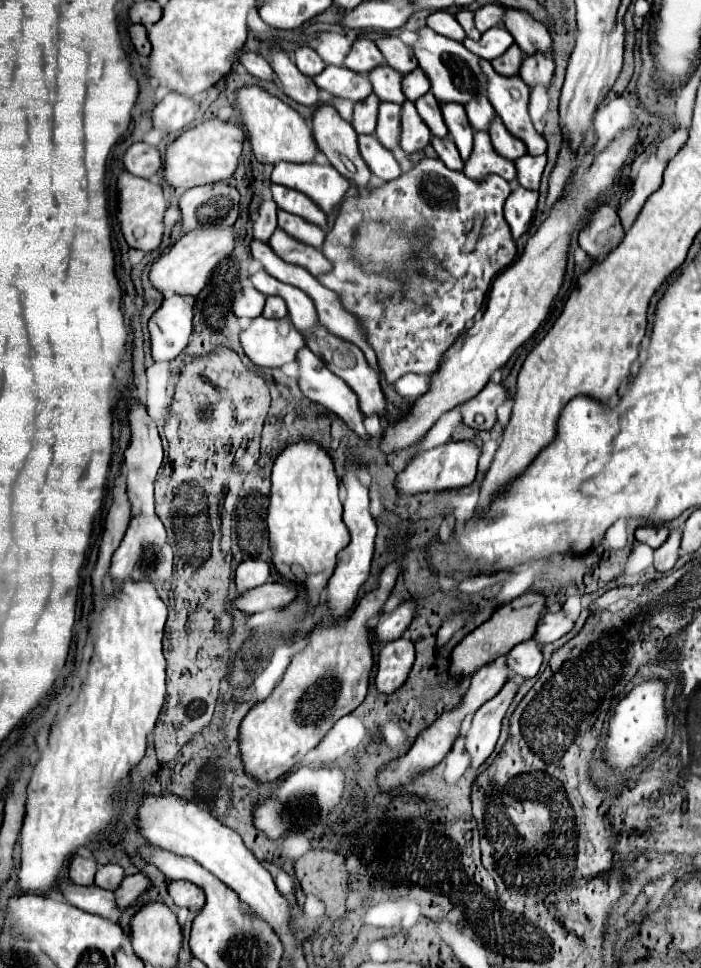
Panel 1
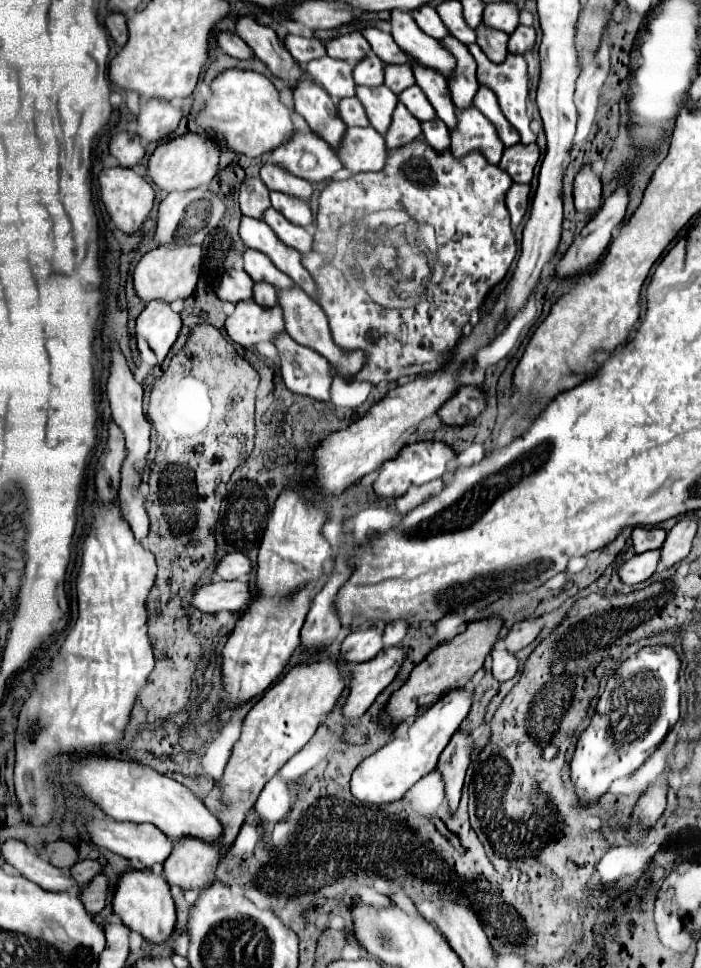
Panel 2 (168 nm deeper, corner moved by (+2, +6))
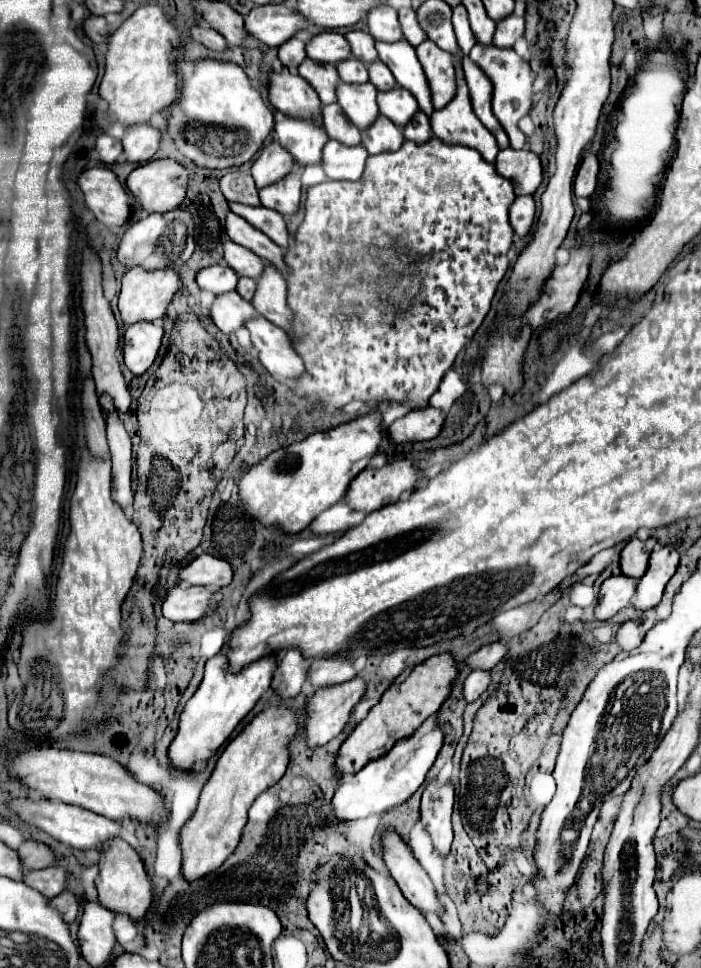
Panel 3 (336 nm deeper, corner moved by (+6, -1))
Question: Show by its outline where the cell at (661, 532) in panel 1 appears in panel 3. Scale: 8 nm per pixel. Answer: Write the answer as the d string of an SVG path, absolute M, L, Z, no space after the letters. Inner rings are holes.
M633 538L627 542L627 546L623 548L621 556L619 556L619 568L621 574L631 576L631 578L641 578L645 574L647 562L649 562L649 554L653 550L653 546L657 544L655 538L649 538L645 542Z

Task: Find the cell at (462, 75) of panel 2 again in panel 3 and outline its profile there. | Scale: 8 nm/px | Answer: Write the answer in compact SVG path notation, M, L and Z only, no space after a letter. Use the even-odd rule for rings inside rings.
M425 40L415 48L421 66L425 68L425 76L429 80L433 108L441 110L455 96L455 66L453 54L443 52L431 40Z

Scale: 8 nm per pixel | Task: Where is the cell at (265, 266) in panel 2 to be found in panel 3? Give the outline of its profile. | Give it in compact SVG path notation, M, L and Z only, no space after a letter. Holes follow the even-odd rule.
M225 240L223 244L223 256L227 260L227 264L239 274L239 276L247 276L247 278L253 278L257 280L265 268L265 260L259 258L257 254L253 254L251 250L231 242L231 240Z

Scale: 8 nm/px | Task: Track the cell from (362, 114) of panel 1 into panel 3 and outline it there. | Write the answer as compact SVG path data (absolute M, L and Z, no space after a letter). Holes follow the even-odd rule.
M339 104L323 106L321 114L323 114L323 128L327 130L331 140L337 140L347 146L357 146L361 142L361 130L345 118Z

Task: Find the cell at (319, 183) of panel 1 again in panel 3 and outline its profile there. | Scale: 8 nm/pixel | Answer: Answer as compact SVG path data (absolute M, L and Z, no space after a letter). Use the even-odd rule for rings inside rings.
M289 116L275 124L275 138L287 152L293 154L299 166L319 164L321 150L329 140L325 130L317 122Z

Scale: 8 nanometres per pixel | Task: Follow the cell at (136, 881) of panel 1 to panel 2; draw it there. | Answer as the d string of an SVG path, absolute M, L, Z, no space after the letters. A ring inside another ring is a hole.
M97 875L83 891L81 891L81 901L89 913L99 913L103 911L107 903L107 891L109 891L109 879L107 875Z

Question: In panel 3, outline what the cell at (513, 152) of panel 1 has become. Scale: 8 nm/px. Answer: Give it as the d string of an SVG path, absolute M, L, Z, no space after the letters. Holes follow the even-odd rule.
M463 56L463 70L465 70L465 78L467 78L467 86L471 92L471 102L473 102L473 110L477 114L477 118L497 138L499 148L509 148L509 138L507 138L503 126L499 124L499 120L491 112L491 92L493 92L491 80L467 56Z

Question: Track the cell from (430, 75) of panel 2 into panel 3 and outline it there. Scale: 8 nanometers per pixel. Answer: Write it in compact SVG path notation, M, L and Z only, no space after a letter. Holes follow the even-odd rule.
M405 40L399 42L375 42L379 60L389 66L399 86L407 88L419 102L419 108L429 116L433 112L431 92L425 80L425 72L417 60L415 48Z

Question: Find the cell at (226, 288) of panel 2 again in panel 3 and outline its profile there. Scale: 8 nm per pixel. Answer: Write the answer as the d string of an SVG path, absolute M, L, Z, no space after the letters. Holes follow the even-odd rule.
M221 264L207 266L207 268L201 268L197 272L197 284L199 284L199 288L211 290L215 296L223 294L223 292L235 290L237 278L239 276L229 266L221 266Z

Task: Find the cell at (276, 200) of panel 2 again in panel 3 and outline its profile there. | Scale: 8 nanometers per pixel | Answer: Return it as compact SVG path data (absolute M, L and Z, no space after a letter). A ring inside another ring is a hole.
M297 166L289 176L285 176L285 180L279 180L277 184L269 184L269 188L261 188L259 190L261 204L281 214L297 212L301 200L301 174L303 168Z

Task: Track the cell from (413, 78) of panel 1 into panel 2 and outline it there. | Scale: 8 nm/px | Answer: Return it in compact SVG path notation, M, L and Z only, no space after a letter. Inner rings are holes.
M387 65L385 67L385 85L397 95L415 83L413 67L409 65Z

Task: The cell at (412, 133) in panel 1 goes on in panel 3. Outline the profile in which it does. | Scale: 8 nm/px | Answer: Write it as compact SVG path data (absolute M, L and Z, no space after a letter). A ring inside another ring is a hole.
M377 116L375 124L369 126L361 134L361 144L367 148L369 154L381 154L381 152L393 152L401 148L403 144L403 130L395 126L389 118Z

